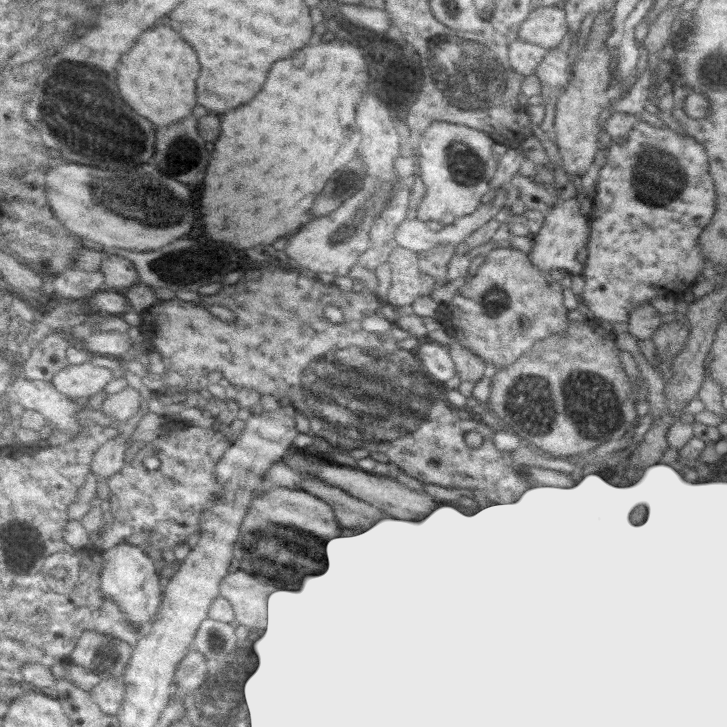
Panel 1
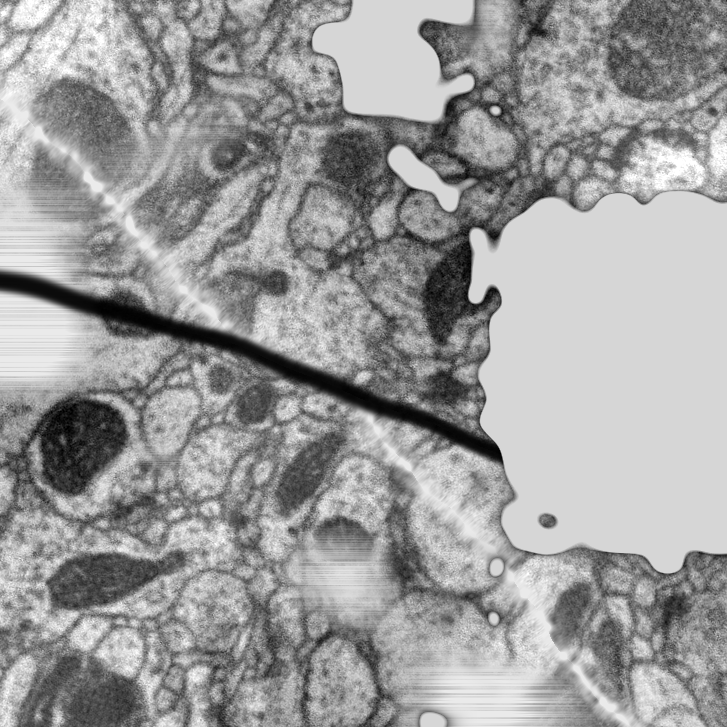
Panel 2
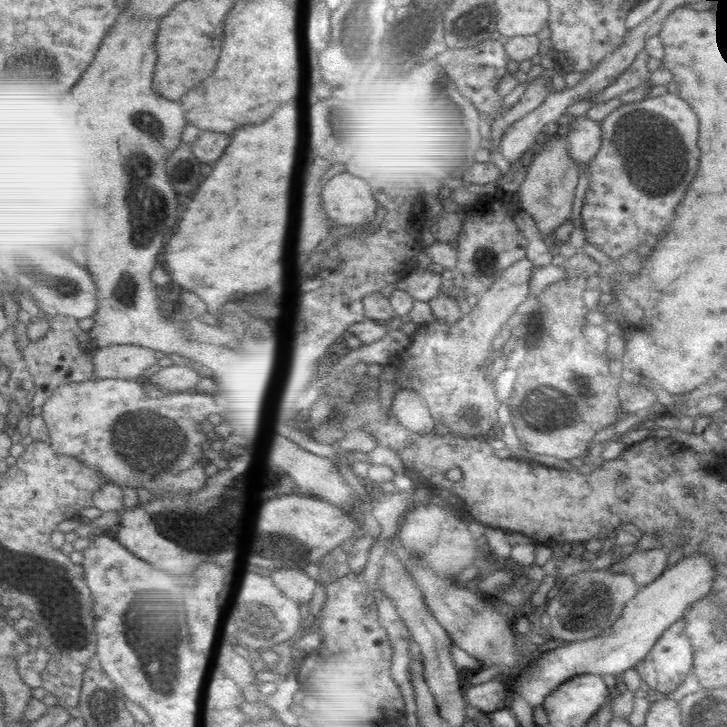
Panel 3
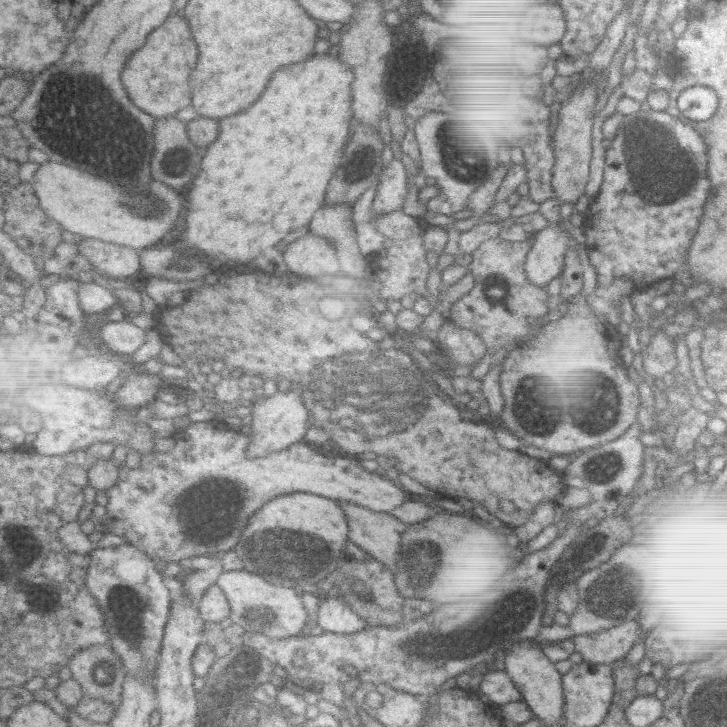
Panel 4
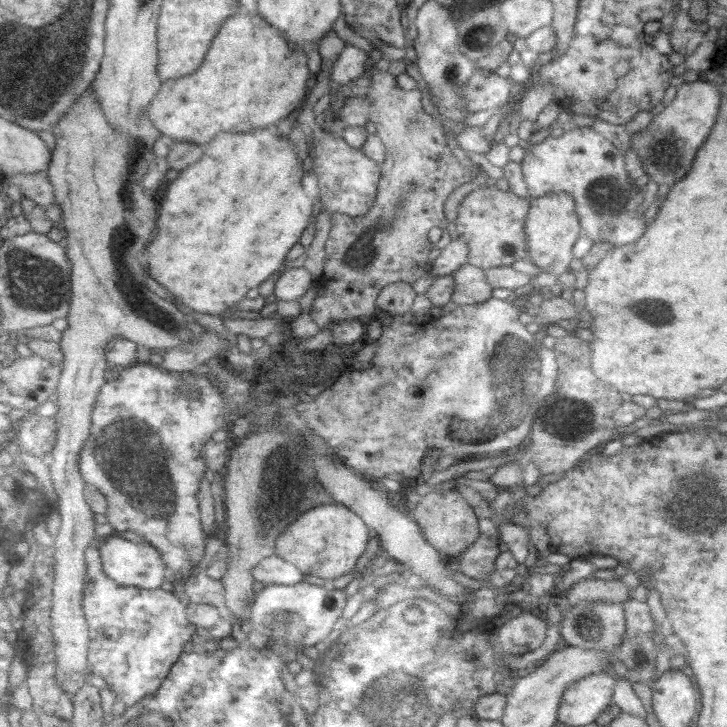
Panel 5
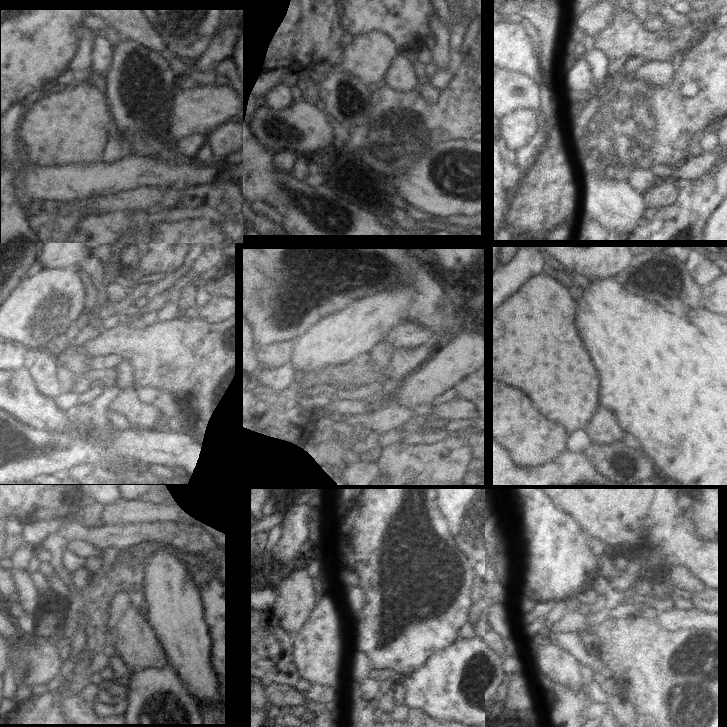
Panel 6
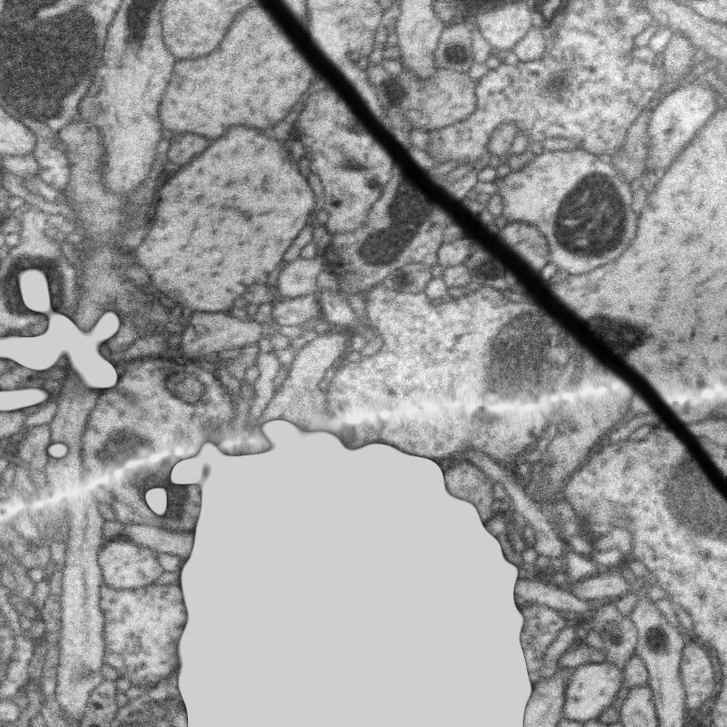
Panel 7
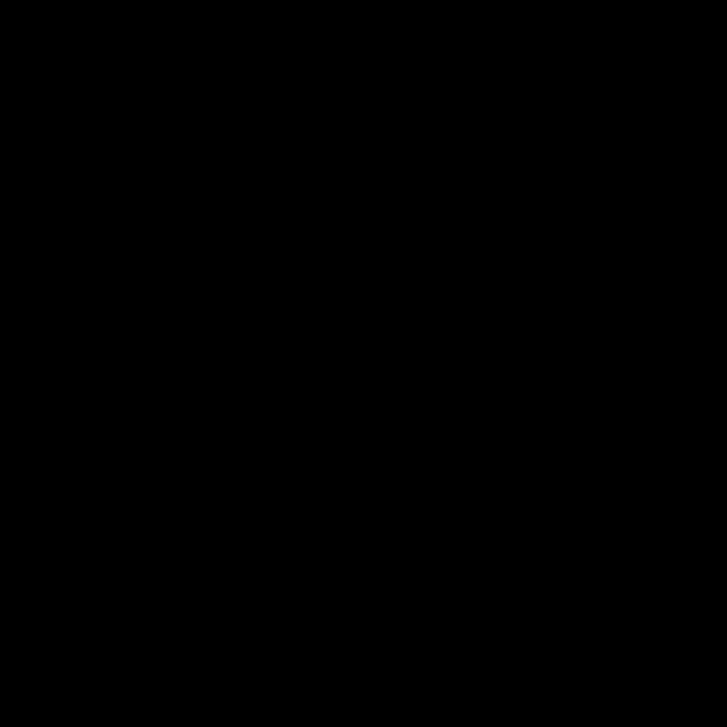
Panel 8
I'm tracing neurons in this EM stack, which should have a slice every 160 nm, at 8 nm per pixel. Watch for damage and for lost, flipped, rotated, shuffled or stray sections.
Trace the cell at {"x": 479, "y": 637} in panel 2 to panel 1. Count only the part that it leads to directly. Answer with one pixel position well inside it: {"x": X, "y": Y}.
{"x": 241, "y": 22}

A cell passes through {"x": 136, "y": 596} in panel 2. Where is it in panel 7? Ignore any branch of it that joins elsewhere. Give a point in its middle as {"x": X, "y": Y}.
{"x": 589, "y": 88}

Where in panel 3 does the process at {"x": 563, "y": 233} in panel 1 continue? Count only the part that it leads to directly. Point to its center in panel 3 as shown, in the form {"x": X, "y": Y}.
{"x": 445, "y": 366}

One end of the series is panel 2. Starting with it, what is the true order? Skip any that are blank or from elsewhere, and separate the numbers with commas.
2, 7, 5, 3, 6, 4, 1

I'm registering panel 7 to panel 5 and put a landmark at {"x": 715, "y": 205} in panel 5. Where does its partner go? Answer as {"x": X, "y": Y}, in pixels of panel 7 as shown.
{"x": 694, "y": 218}

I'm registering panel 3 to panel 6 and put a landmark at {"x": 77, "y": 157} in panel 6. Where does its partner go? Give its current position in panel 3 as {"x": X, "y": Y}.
{"x": 413, "y": 569}

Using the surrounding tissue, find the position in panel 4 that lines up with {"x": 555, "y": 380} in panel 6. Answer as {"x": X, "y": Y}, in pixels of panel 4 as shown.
{"x": 222, "y": 76}

